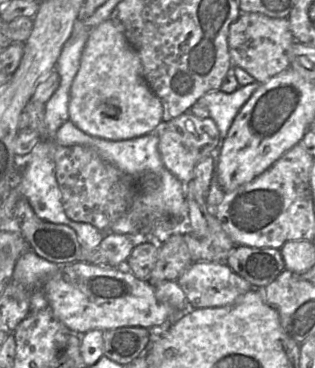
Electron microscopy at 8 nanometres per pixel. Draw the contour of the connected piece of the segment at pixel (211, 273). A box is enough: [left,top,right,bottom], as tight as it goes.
[177,262,252,309]

